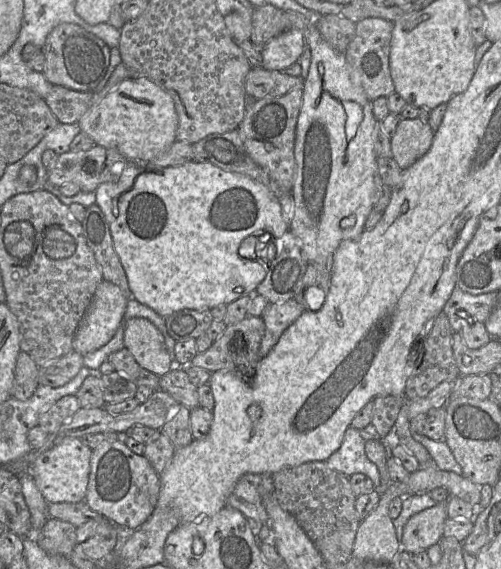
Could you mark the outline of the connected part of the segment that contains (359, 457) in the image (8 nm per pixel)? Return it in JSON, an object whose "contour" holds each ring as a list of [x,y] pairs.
{"contour":[[[371,423],[364,429],[349,427],[340,448],[335,451],[325,464],[348,477],[361,473],[368,476],[375,488],[380,486],[380,474],[375,463],[365,453],[365,444],[369,440],[381,439]]]}

